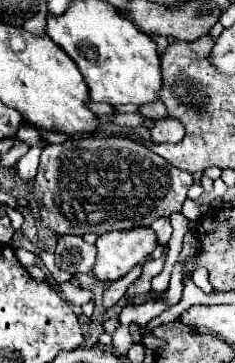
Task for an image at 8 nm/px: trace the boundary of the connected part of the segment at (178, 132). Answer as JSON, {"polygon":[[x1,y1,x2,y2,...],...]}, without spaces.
{"polygon":[[175,118,157,120,151,128,151,142,163,144,163,142,181,142,185,136,185,128]]}

